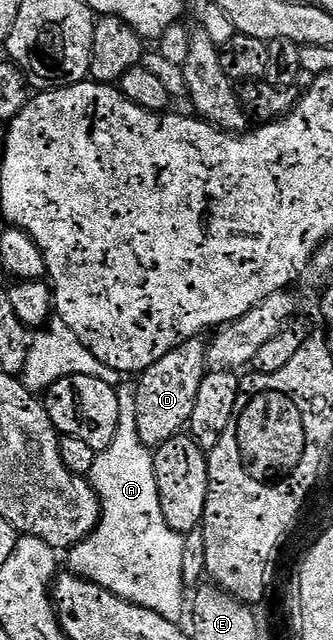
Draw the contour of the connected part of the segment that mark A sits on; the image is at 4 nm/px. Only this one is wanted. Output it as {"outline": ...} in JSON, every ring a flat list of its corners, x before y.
{"outline":[[121,430,117,434,113,434,113,442,109,442,109,446,104,452,96,452,95,461,93,462,93,470,89,474,91,485,95,487,95,493,99,499,99,525,92,530,88,536,70,549,65,556,65,564,69,567,70,575,79,576,82,580,93,582,97,586,101,586,105,590,109,590,113,594,117,594,122,600,127,600,131,604,136,604,142,608,153,610,154,613,161,614,166,621,179,624,182,616,185,616,187,606,187,594,185,598,185,585,181,578,182,573,182,551,184,550,183,536,169,526,169,522,165,522,165,514,161,514,161,498,157,494,157,474,155,473,155,457,152,449,145,446,143,442,138,440,134,435,128,434]]}

